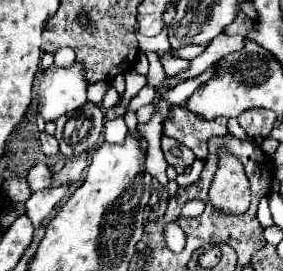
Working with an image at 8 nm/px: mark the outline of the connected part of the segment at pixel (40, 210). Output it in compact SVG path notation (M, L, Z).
M68 185L52 187L52 189L42 189L42 191L32 193L32 197L24 203L26 215L30 217L30 221L34 221L36 225L42 223L54 211L54 207L64 199L66 191L68 191Z

